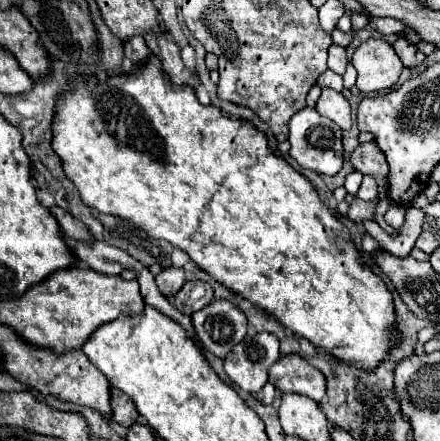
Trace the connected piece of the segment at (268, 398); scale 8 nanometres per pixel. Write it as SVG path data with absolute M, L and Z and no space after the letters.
M266 383L254 397L260 401L260 403L264 403L264 405L270 405L272 401L274 401L274 395L276 395L276 389L274 389L274 385L272 383Z

